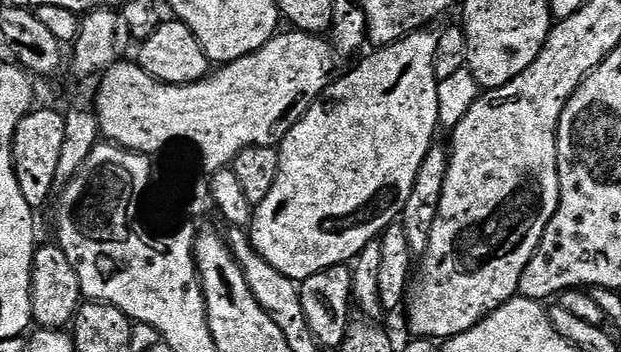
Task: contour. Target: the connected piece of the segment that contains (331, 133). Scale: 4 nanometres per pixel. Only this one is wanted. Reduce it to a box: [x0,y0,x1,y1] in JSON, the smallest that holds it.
[251,28,439,284]

